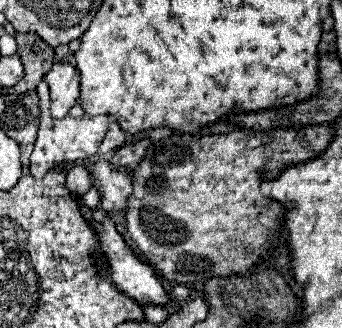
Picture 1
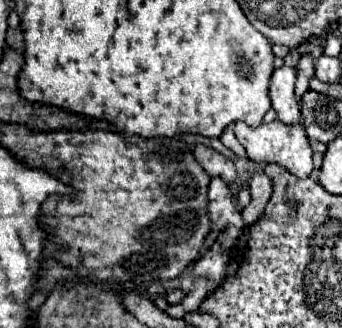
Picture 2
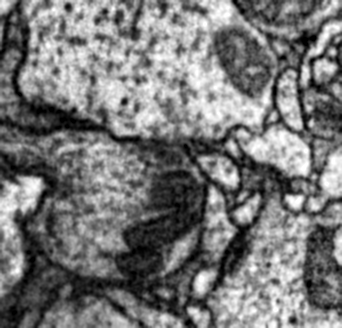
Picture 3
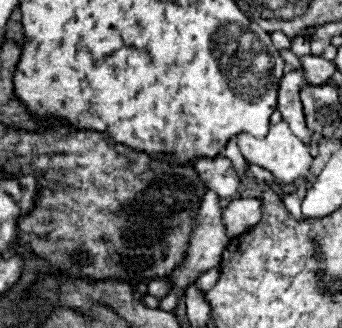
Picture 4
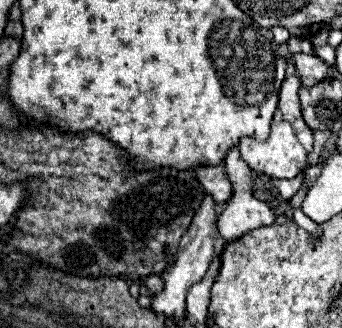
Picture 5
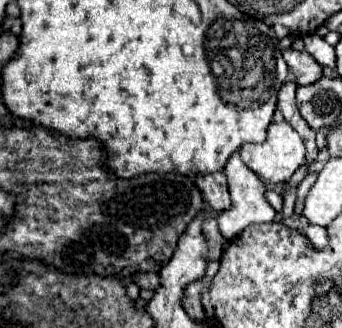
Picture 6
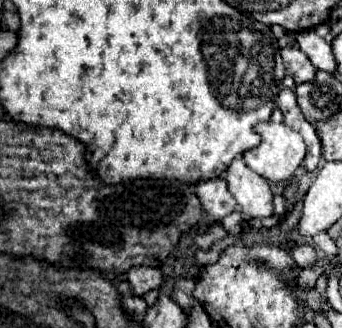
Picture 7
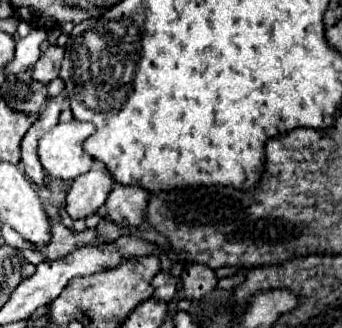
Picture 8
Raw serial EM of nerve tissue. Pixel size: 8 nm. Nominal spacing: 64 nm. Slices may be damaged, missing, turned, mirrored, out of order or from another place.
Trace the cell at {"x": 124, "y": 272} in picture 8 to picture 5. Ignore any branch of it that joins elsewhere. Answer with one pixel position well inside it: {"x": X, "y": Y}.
{"x": 276, "y": 282}

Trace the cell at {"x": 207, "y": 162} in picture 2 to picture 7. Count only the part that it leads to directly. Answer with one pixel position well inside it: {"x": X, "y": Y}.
{"x": 216, "y": 201}

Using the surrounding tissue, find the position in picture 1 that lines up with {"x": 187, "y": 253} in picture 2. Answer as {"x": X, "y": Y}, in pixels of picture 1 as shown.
{"x": 154, "y": 253}

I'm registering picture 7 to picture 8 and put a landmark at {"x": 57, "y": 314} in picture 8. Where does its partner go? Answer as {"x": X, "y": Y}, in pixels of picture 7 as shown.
{"x": 284, "y": 314}

